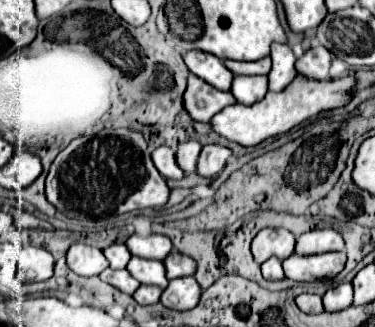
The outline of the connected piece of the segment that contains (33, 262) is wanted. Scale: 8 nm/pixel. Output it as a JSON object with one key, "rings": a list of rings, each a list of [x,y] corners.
{"rings":[[[24,246],[20,254],[20,268],[18,268],[18,278],[20,282],[40,282],[48,280],[52,276],[54,268],[54,258],[48,250],[38,248],[38,246]]]}

